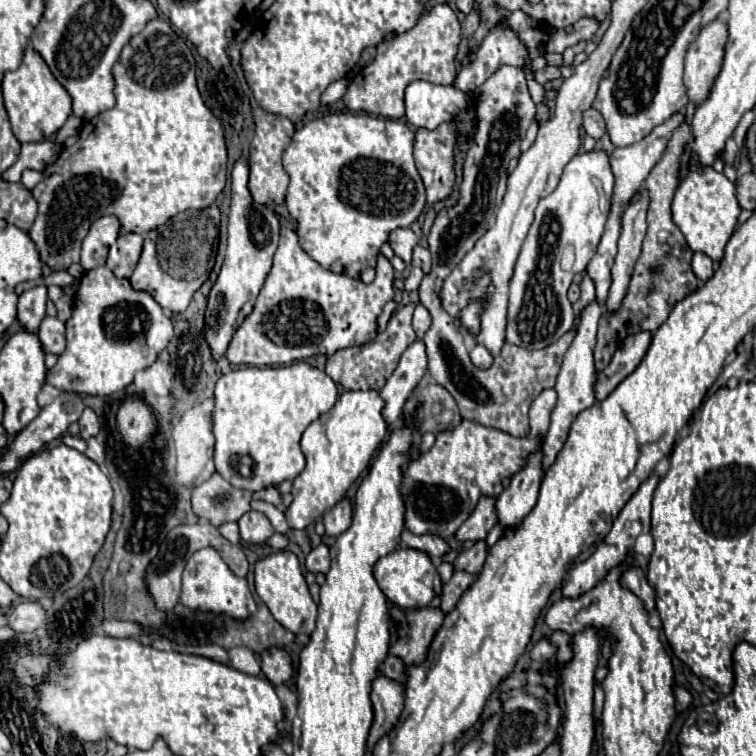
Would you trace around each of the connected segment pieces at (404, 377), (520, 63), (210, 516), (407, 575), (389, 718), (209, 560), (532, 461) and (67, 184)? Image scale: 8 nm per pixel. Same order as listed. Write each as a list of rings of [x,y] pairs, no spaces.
[[[415,341],[411,343],[405,353],[399,359],[397,369],[393,371],[393,375],[387,379],[385,387],[379,391],[381,399],[385,401],[383,407],[383,419],[387,421],[387,425],[395,425],[401,417],[401,407],[405,403],[405,399],[411,395],[413,387],[417,387],[421,383],[421,379],[427,373],[427,357],[425,357],[425,345],[423,341]]]
[[[501,19],[495,23],[495,27],[487,33],[487,37],[483,39],[479,51],[477,51],[477,61],[473,61],[469,67],[461,69],[453,81],[453,87],[469,93],[469,91],[475,91],[477,87],[481,87],[501,65],[513,65],[513,67],[519,67],[523,73],[525,73],[525,79],[527,79],[527,87],[529,87],[529,93],[531,93],[531,99],[535,101],[537,105],[537,113],[535,113],[535,121],[541,125],[549,119],[549,105],[545,101],[545,87],[539,85],[535,81],[535,71],[531,69],[531,61],[529,61],[529,51],[525,47],[525,43],[519,39],[519,35],[511,29],[511,25],[507,23],[507,19]]]
[[[217,473],[209,481],[197,485],[191,495],[195,515],[207,519],[215,527],[227,521],[239,521],[239,517],[251,509],[249,501],[249,491],[235,489],[231,483],[225,483],[225,479],[221,479],[221,475]]]
[[[397,547],[389,555],[381,557],[373,567],[373,577],[379,585],[379,589],[385,593],[385,597],[391,599],[401,609],[425,607],[431,603],[431,599],[435,595],[441,593],[441,579],[439,579],[435,565],[429,559],[429,555],[425,551],[411,549],[411,547]]]
[[[379,673],[371,685],[371,703],[373,703],[373,725],[369,731],[367,749],[373,749],[373,743],[397,723],[397,715],[401,715],[403,703],[403,685]]]
[[[205,547],[201,551],[195,551],[189,557],[185,571],[183,571],[181,603],[193,611],[221,613],[221,615],[227,615],[227,617],[233,617],[239,621],[251,617],[257,611],[257,603],[249,591],[247,579],[235,577],[213,547]]]
[[[535,451],[527,457],[521,471],[511,477],[511,485],[497,497],[499,523],[505,527],[517,527],[521,519],[535,507],[539,485],[543,479],[543,451]]]
[[[151,19],[147,23],[147,27],[137,33],[121,51],[117,63],[113,65],[113,81],[115,81],[115,107],[103,111],[101,115],[95,117],[93,127],[89,127],[87,131],[81,129],[79,133],[79,141],[75,143],[75,147],[69,149],[69,159],[57,159],[55,163],[51,163],[49,167],[43,169],[43,179],[41,183],[33,189],[33,197],[39,203],[39,213],[37,219],[33,223],[33,227],[29,229],[29,237],[33,239],[33,243],[37,245],[37,251],[41,255],[41,261],[45,265],[49,265],[53,271],[65,271],[69,265],[79,261],[79,251],[81,251],[81,243],[91,227],[91,223],[103,215],[115,215],[125,231],[131,233],[149,233],[151,229],[167,223],[173,215],[187,211],[187,209],[205,209],[209,207],[217,195],[223,191],[225,181],[227,181],[227,147],[225,147],[225,137],[223,137],[223,127],[219,123],[219,119],[209,111],[209,107],[203,103],[199,89],[197,89],[197,79],[195,79],[195,59],[191,55],[191,51],[187,49],[185,41],[171,29],[171,23],[165,19]]]

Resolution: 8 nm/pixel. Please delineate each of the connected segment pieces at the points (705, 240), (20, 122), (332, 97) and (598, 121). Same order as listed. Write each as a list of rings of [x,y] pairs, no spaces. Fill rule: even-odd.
[[[691,155],[685,161],[685,171],[679,179],[679,185],[675,189],[673,201],[671,201],[671,217],[675,225],[681,229],[681,233],[687,239],[687,245],[691,251],[699,251],[709,255],[715,263],[721,261],[725,253],[725,245],[729,237],[733,235],[737,227],[737,217],[741,213],[741,207],[735,197],[735,185],[713,167],[703,167],[699,171],[689,171],[691,165],[697,165],[697,157]]]
[[[29,45],[23,53],[21,65],[15,71],[7,71],[3,77],[3,99],[5,109],[11,119],[11,127],[15,137],[21,143],[35,143],[41,139],[51,139],[67,121],[69,117],[69,93],[57,79],[53,79],[53,73],[49,71],[47,63],[41,59],[41,55]]]
[[[339,79],[339,81],[331,83],[331,85],[325,89],[325,93],[321,95],[321,103],[323,103],[323,105],[333,105],[335,101],[339,101],[339,99],[343,97],[347,85],[349,85],[349,79]]]
[[[597,109],[583,111],[583,129],[593,139],[601,139],[601,135],[607,131],[605,129],[605,121],[601,119],[601,113]]]

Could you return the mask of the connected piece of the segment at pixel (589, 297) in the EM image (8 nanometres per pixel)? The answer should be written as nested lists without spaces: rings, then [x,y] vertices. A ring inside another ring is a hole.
[[[585,273],[583,281],[579,283],[579,287],[581,287],[581,299],[573,305],[575,307],[575,315],[581,313],[581,307],[585,307],[585,303],[591,303],[595,299],[595,283],[587,273]]]

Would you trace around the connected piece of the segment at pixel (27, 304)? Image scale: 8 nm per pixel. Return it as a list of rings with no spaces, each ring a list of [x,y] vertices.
[[[39,285],[33,287],[29,291],[23,291],[19,295],[19,303],[17,303],[17,319],[21,323],[21,329],[25,327],[25,331],[35,333],[39,323],[45,317],[45,301],[47,301],[47,287]]]

